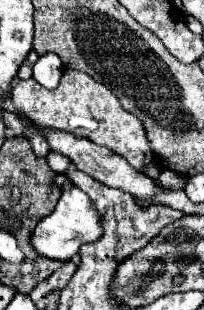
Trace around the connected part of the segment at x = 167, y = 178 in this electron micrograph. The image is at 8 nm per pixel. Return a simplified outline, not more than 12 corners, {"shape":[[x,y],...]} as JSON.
{"shape":[[164,170],[156,182],[164,188],[184,188],[188,180]]}

